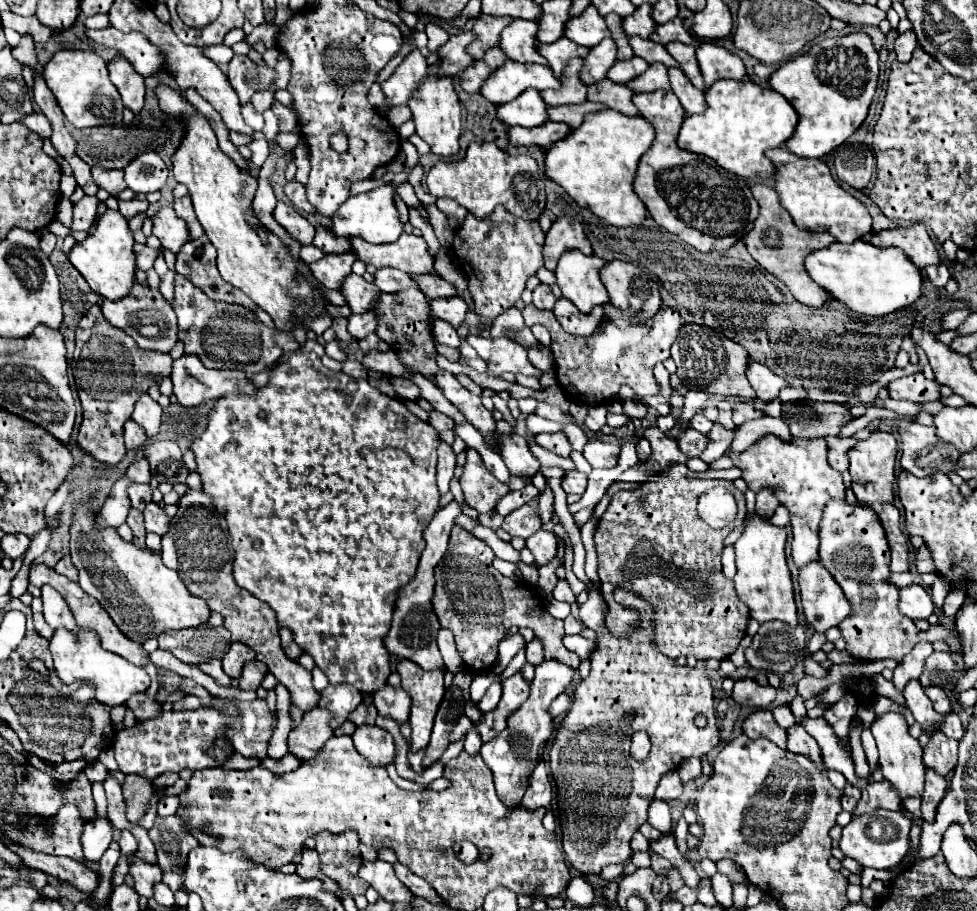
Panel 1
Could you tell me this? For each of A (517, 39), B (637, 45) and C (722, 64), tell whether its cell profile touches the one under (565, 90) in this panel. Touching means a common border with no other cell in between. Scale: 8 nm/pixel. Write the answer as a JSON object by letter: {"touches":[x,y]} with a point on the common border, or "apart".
{"A":"apart","B":"apart","C":"apart"}

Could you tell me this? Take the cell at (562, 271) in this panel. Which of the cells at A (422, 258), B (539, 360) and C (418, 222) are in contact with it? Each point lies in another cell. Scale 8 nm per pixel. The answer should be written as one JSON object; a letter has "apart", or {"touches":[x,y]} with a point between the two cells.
{"A":"apart","B":"apart","C":"apart"}

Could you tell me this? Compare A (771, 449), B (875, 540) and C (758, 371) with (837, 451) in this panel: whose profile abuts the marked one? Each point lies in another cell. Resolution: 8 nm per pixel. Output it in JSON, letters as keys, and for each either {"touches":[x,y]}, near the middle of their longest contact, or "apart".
{"A":{"touches":[827,460]},"B":"apart","C":"apart"}

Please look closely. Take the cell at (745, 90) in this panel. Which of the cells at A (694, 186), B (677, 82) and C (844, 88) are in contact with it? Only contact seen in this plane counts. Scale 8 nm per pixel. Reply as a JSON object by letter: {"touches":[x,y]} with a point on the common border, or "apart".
{"A":{"touches":[706,155]},"B":{"touches":[705,105]},"C":{"touches":[791,105]}}

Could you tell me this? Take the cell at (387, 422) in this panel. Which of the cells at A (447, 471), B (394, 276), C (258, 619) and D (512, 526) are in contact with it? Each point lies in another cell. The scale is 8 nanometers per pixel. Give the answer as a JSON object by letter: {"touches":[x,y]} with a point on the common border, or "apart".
{"A":{"touches":[436,469]},"B":"apart","C":{"touches":[233,560]},"D":"apart"}

